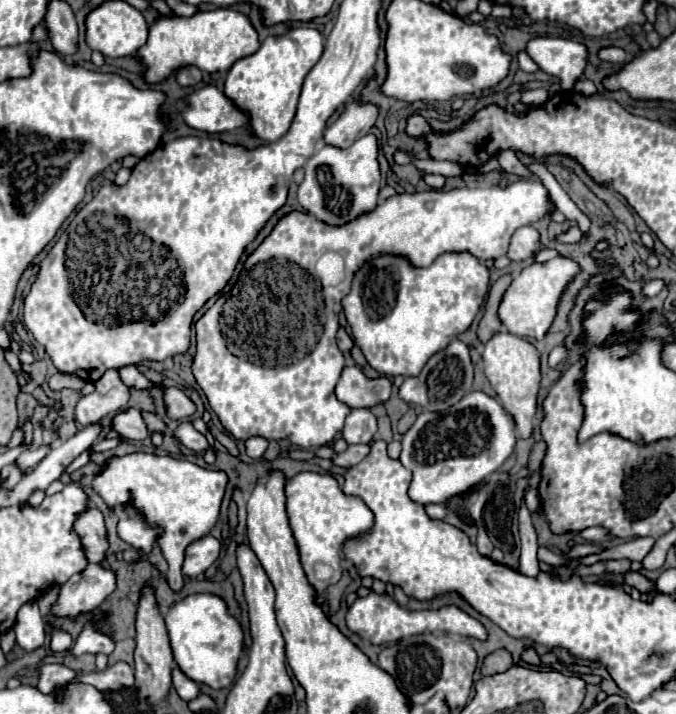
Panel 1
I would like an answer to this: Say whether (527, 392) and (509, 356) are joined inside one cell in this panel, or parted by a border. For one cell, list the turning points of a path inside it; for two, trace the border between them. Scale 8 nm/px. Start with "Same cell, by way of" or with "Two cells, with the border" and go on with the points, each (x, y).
Same cell, by way of (520, 372)

